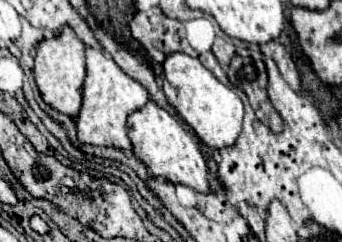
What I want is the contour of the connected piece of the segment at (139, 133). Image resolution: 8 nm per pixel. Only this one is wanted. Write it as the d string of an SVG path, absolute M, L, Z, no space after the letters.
M149 100L143 108L129 114L127 128L129 128L129 140L133 144L133 154L147 164L153 176L163 176L173 184L191 186L197 192L205 192L205 194L209 192L211 174L209 174L205 156L201 154L193 134L185 130L177 118L173 118L169 112L165 112L161 106Z

